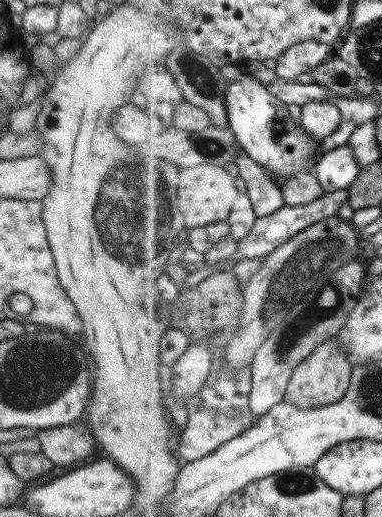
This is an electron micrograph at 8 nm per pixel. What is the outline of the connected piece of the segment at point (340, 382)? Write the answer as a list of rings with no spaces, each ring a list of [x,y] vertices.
[[[338,336],[326,340],[305,362],[295,368],[285,396],[288,403],[294,403],[300,409],[310,409],[330,405],[344,398],[351,385],[352,364],[348,362],[348,356],[344,356],[340,342]]]

